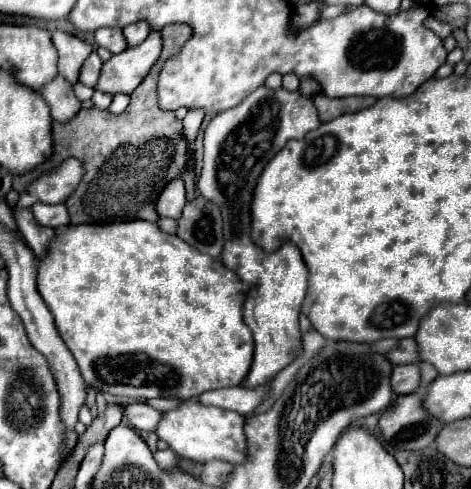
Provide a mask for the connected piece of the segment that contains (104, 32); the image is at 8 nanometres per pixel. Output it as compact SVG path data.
M98 28L94 32L94 36L96 36L96 44L108 48L112 54L124 52L128 48L128 44L126 44L124 34L122 34L120 28Z

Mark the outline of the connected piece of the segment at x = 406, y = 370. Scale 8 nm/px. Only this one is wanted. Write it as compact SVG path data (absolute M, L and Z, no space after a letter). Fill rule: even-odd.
M416 364L394 366L392 370L392 390L396 394L412 394L420 388L420 368Z

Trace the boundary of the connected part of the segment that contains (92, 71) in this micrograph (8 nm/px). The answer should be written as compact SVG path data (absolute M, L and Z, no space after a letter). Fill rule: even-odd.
M92 52L90 58L84 62L84 66L80 70L80 82L94 88L96 82L98 82L100 70L102 70L102 60L100 60L100 56L96 52Z

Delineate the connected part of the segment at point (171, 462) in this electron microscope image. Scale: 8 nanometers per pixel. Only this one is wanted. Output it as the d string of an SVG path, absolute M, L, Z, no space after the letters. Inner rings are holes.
M158 450L154 452L154 458L156 462L166 470L166 468L174 468L176 462L178 462L178 456L172 452L172 450Z

